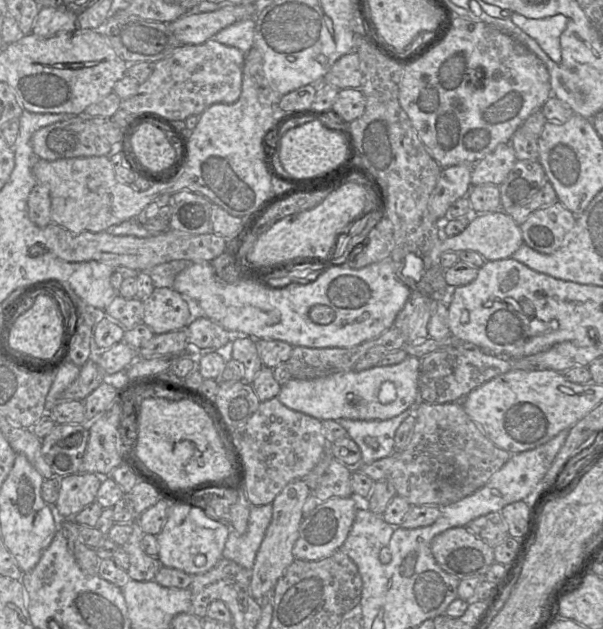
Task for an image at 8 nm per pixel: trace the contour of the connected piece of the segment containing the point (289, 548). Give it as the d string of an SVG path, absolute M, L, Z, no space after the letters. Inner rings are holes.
M294 480L287 484L272 502L272 520L266 530L251 570L250 592L258 601L270 600L277 581L295 560L293 547L299 537L299 527L304 518L303 505L310 494L311 489L305 480Z

